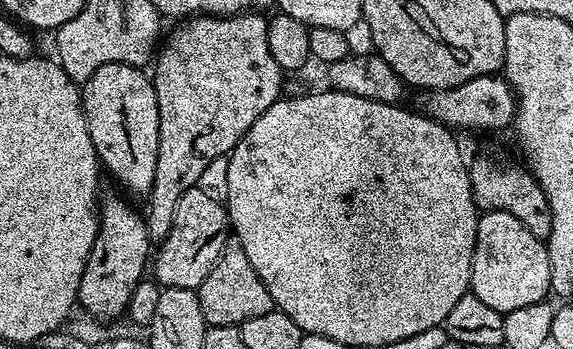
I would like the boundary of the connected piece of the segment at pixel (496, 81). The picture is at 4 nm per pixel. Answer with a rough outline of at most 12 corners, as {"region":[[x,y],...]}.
{"region":[[500,74],[420,90],[415,109],[453,132],[504,130],[517,97]]}

